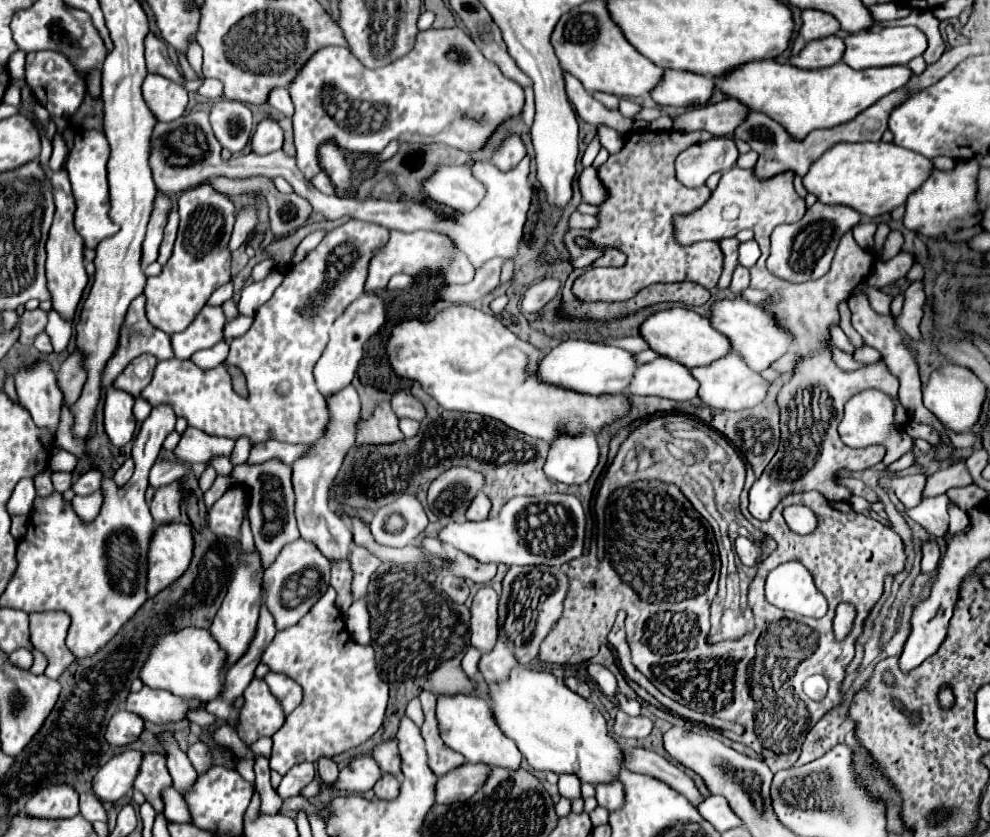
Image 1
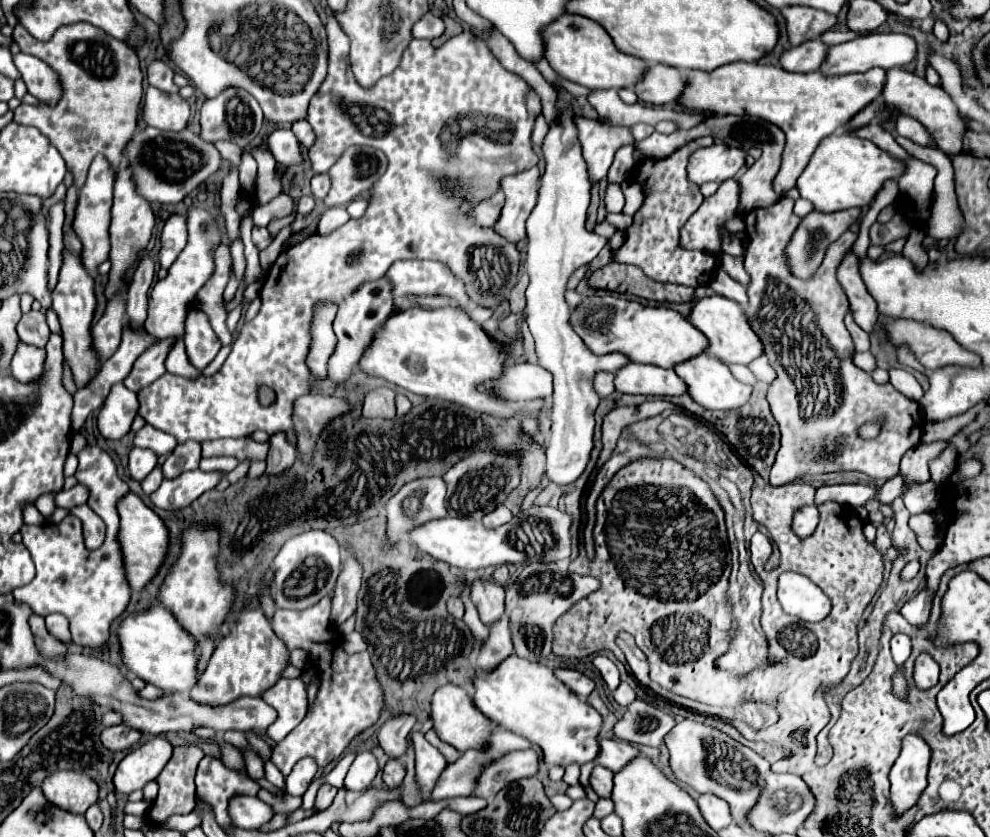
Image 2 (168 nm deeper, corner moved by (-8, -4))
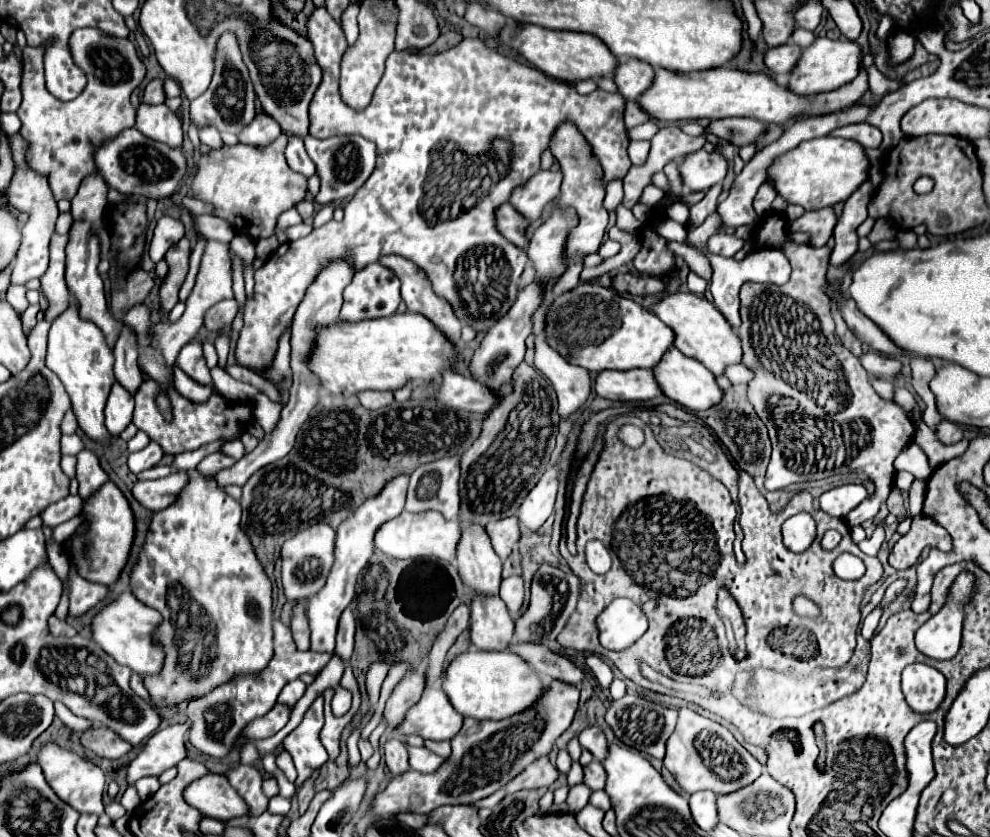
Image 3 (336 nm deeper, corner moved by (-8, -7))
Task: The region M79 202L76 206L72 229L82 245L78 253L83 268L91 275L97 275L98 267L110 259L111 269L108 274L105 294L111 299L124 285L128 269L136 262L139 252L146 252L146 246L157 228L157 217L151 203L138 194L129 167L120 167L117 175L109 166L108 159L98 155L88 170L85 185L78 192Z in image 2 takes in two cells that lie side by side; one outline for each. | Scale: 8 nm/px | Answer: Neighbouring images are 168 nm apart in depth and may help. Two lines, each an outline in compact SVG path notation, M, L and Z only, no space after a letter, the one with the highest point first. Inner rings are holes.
M98 155L93 160L88 170L85 185L78 192L79 202L76 206L72 229L74 230L82 245L78 253L83 268L91 275L97 275L98 267L110 256L110 223L112 220L113 190L116 175L109 166L108 159Z
M120 167L113 190L112 220L110 223L110 256L111 269L108 274L105 294L111 299L119 288L124 285L124 277L128 269L136 262L136 255L139 252L146 252L146 246L152 238L152 232L157 228L157 217L151 208L151 203L145 197L138 194L133 182L132 172L129 167Z

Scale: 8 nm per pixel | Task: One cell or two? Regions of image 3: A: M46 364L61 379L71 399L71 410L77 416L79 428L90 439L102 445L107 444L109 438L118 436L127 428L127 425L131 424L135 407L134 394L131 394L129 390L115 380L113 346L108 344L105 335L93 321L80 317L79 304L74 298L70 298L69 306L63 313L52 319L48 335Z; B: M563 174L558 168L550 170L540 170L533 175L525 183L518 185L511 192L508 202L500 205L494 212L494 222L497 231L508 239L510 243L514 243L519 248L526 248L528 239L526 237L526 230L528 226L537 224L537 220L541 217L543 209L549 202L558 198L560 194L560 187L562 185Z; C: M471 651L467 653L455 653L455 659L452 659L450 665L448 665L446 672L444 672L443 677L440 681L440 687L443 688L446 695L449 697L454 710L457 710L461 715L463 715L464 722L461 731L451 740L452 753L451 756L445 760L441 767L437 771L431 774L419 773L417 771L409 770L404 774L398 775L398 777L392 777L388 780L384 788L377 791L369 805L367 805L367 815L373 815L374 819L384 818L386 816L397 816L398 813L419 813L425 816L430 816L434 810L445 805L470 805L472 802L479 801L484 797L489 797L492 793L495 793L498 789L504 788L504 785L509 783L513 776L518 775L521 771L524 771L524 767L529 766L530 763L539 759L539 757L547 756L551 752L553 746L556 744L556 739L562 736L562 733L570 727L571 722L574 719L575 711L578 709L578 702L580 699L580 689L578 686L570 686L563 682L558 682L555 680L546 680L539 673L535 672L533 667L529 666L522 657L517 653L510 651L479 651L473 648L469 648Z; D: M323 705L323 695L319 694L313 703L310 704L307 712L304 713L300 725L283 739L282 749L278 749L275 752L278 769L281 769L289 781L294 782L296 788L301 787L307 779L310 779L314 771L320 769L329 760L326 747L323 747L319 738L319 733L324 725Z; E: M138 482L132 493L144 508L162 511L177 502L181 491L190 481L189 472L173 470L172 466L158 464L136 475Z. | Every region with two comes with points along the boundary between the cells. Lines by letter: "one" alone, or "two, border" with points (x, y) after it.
A: two, border (115, 381), (111, 386), (103, 410), (104, 427), (112, 435)
B: two, border (507, 202), (525, 219), (528, 225)
C: two, border (547, 681), (547, 692), (530, 709), (499, 720), (469, 716), (464, 718)
D: two, border (282, 748), (292, 758), (296, 772), (294, 781)
E: two, border (173, 471), (166, 476), (154, 480), (138, 481)

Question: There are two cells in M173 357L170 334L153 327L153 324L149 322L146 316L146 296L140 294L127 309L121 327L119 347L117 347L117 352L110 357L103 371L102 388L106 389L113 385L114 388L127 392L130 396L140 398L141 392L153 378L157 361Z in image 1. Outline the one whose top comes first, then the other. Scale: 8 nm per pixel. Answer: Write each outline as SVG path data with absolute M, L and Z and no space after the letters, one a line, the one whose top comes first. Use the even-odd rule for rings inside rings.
M144 294L137 296L127 309L125 320L121 327L119 347L117 347L117 352L114 352L114 355L110 357L109 362L105 365L105 371L103 371L102 388L111 387L115 379L125 370L125 367L142 355L153 355L157 358L157 361L174 357L170 334L153 327L153 324L147 319L146 296Z
M142 355L133 360L119 377L113 382L113 387L127 392L135 398L141 397L141 392L147 387L154 375L157 358L153 355Z

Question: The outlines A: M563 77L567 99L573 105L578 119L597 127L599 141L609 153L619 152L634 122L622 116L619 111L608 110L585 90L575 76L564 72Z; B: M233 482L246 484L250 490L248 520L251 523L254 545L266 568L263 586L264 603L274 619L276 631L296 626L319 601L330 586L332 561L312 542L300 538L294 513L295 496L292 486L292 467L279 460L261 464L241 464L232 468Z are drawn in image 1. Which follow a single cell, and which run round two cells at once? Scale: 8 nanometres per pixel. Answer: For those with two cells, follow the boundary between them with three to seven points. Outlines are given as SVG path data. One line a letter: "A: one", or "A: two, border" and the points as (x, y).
A: two, border (595, 125), (603, 124), (613, 127), (624, 136)
B: two, border (299, 537), (289, 542), (266, 568)

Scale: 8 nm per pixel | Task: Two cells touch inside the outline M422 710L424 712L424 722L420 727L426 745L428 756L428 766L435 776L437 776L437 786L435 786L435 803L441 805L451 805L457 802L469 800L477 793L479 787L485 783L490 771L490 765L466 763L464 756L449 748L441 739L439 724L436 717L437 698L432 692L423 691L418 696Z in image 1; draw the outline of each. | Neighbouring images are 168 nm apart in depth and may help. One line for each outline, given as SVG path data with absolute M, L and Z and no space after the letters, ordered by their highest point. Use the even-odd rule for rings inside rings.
M423 691L418 696L424 712L424 722L420 727L426 745L428 766L437 778L445 776L458 765L466 763L464 756L449 748L441 739L436 717L437 698L432 692Z
M464 763L445 776L438 778L435 786L435 803L451 805L469 800L485 783L490 765Z

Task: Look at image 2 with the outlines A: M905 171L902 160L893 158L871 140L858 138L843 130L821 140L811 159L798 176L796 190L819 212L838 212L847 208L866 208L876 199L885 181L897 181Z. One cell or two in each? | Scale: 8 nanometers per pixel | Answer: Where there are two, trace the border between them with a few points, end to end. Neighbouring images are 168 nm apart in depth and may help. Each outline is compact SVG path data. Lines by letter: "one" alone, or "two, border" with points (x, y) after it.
A: one

